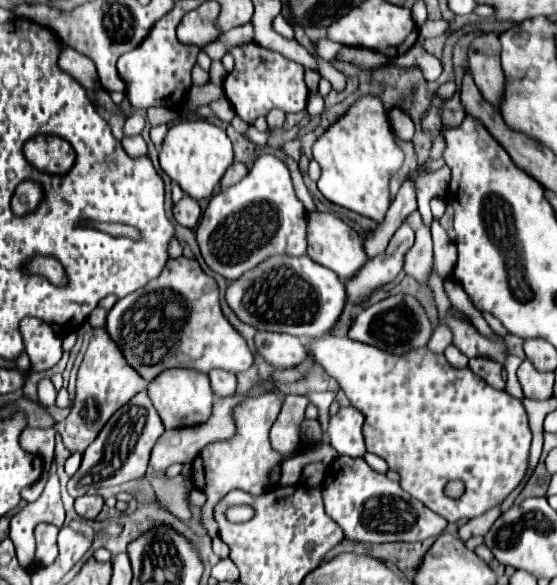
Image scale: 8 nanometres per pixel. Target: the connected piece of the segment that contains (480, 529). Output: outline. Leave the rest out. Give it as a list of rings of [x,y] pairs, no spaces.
[[[500,504],[490,508],[488,512],[484,512],[482,516],[478,518],[472,518],[468,520],[460,530],[458,530],[458,536],[466,542],[470,536],[484,536],[488,530],[490,530],[490,524],[494,524],[494,520],[500,516]]]

